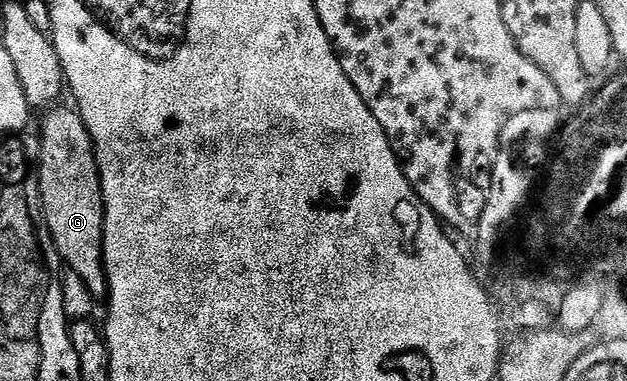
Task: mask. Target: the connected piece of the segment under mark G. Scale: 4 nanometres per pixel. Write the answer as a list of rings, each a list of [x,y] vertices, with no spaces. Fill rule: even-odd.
[[[58,104],[44,114],[45,122],[39,132],[39,164],[37,182],[41,188],[41,210],[57,253],[61,256],[65,269],[75,271],[83,283],[87,283],[87,291],[95,299],[108,294],[109,280],[105,274],[105,200],[101,190],[101,172],[97,166],[97,149],[93,145],[91,135],[83,123],[76,108]]]

